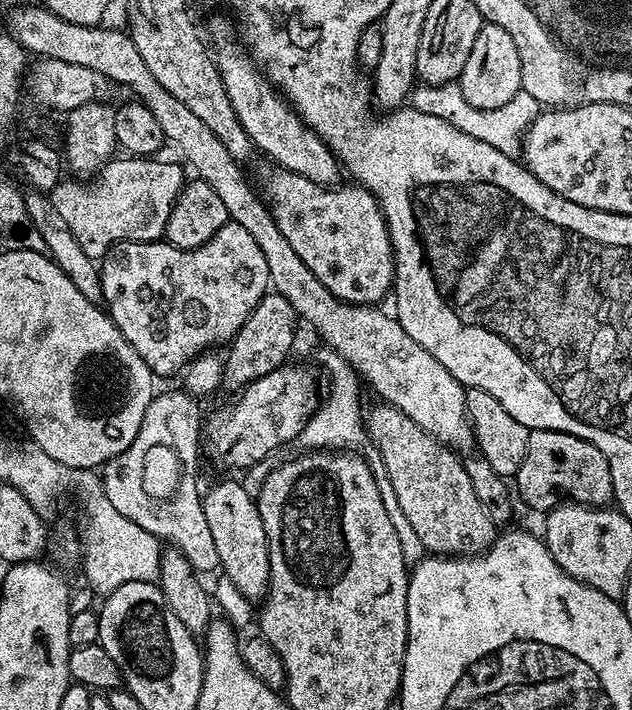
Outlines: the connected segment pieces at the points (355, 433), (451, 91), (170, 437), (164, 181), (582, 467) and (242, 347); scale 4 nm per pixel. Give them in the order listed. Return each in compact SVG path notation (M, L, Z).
M324 350L320 356L320 364L324 367L324 372L328 375L328 396L321 399L316 412L306 422L304 429L300 431L298 437L299 443L304 443L303 447L308 450L355 450L359 455L364 457L364 461L370 466L370 470L374 474L374 478L378 482L378 494L382 494L382 506L386 506L386 514L390 514L390 522L394 522L394 534L398 534L398 542L402 542L402 558L404 563L414 566L426 555L426 550L422 546L422 541L418 538L414 526L410 526L406 514L402 510L402 505L398 503L398 498L394 491L394 485L390 483L390 474L386 471L386 462L382 462L382 454L378 452L378 446L372 444L371 438L368 436L366 427L366 416L360 412L360 388L362 389L362 381L350 365L340 357L337 352Z
M456 82L451 84L417 83L411 91L410 104L422 114L434 114L434 118L442 118L450 122L450 126L458 126L462 134L470 134L470 138L478 138L478 142L486 142L489 146L494 146L494 150L502 150L502 154L513 158L521 155L524 131L532 125L534 118L542 111L542 105L531 94L526 94L522 90L514 94L510 102L494 110L478 110L478 106L470 106L470 102L462 98L462 90Z
M183 390L177 392L159 393L158 408L160 413L149 414L142 418L142 426L138 430L138 438L122 450L102 468L104 481L104 493L110 498L114 510L130 522L142 526L150 534L154 534L157 540L165 545L178 548L186 562L196 569L197 573L212 572L221 567L217 547L214 546L213 535L210 534L209 523L203 514L202 488L196 485L196 455L202 452L202 420L200 424L201 401L192 393Z
M113 158L94 178L64 178L52 189L52 208L78 238L78 246L91 260L99 261L123 240L158 240L166 230L170 210L186 183L185 169L160 158Z
M534 428L529 431L526 458L516 471L514 488L530 507L544 514L561 502L607 505L612 500L612 475L602 450L590 442L574 434Z
M269 291L268 295L254 306L250 318L242 322L238 334L233 336L227 345L228 356L223 357L224 382L223 387L242 390L250 382L270 374L270 370L280 367L289 359L292 352L292 343L296 340L296 324L298 317L294 306L286 302L278 293Z

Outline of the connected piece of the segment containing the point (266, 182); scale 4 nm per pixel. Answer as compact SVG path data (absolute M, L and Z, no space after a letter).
M268 166L260 184L262 199L272 209L272 217L278 230L282 230L286 242L294 246L294 254L298 254L298 258L302 258L302 262L310 266L318 282L322 282L322 286L326 286L330 294L334 294L346 304L376 306L381 303L380 299L387 292L389 295L393 291L396 279L396 259L392 253L388 224L384 221L384 211L380 209L380 203L374 198L372 192L359 186L344 188L345 186L315 184L302 178L302 174L279 166Z

